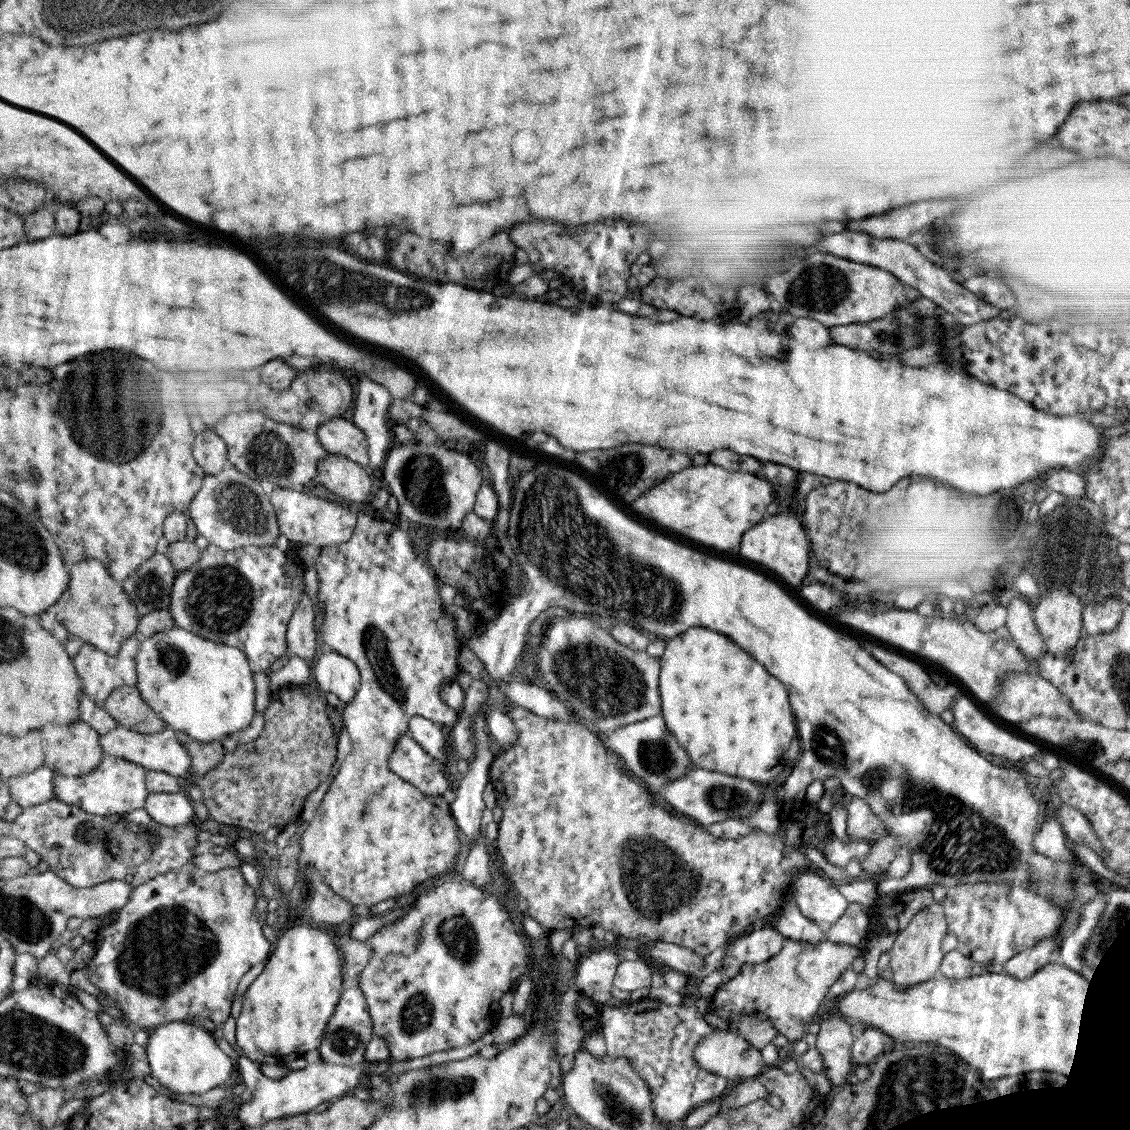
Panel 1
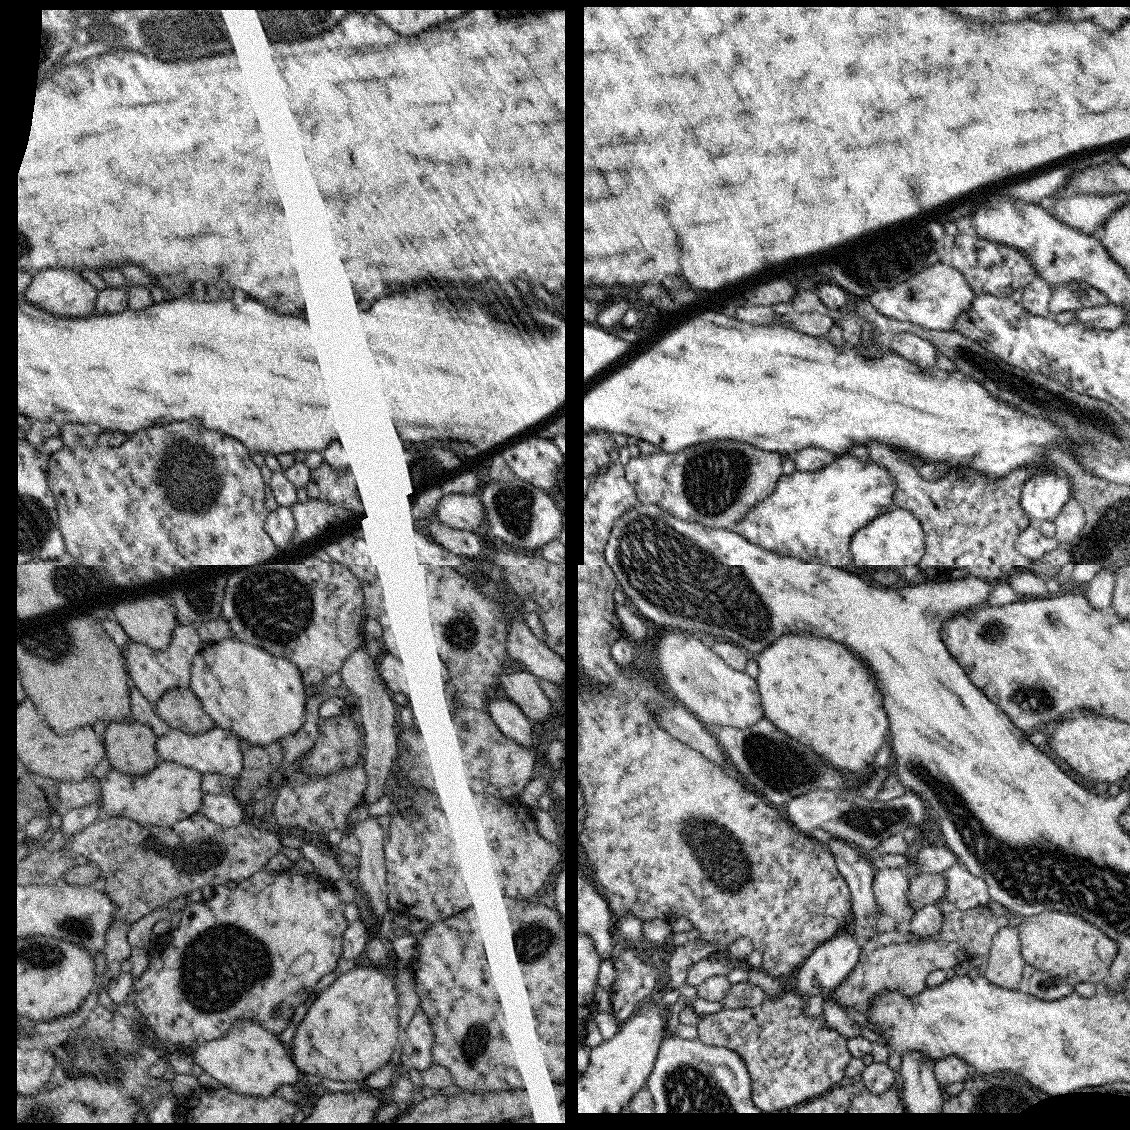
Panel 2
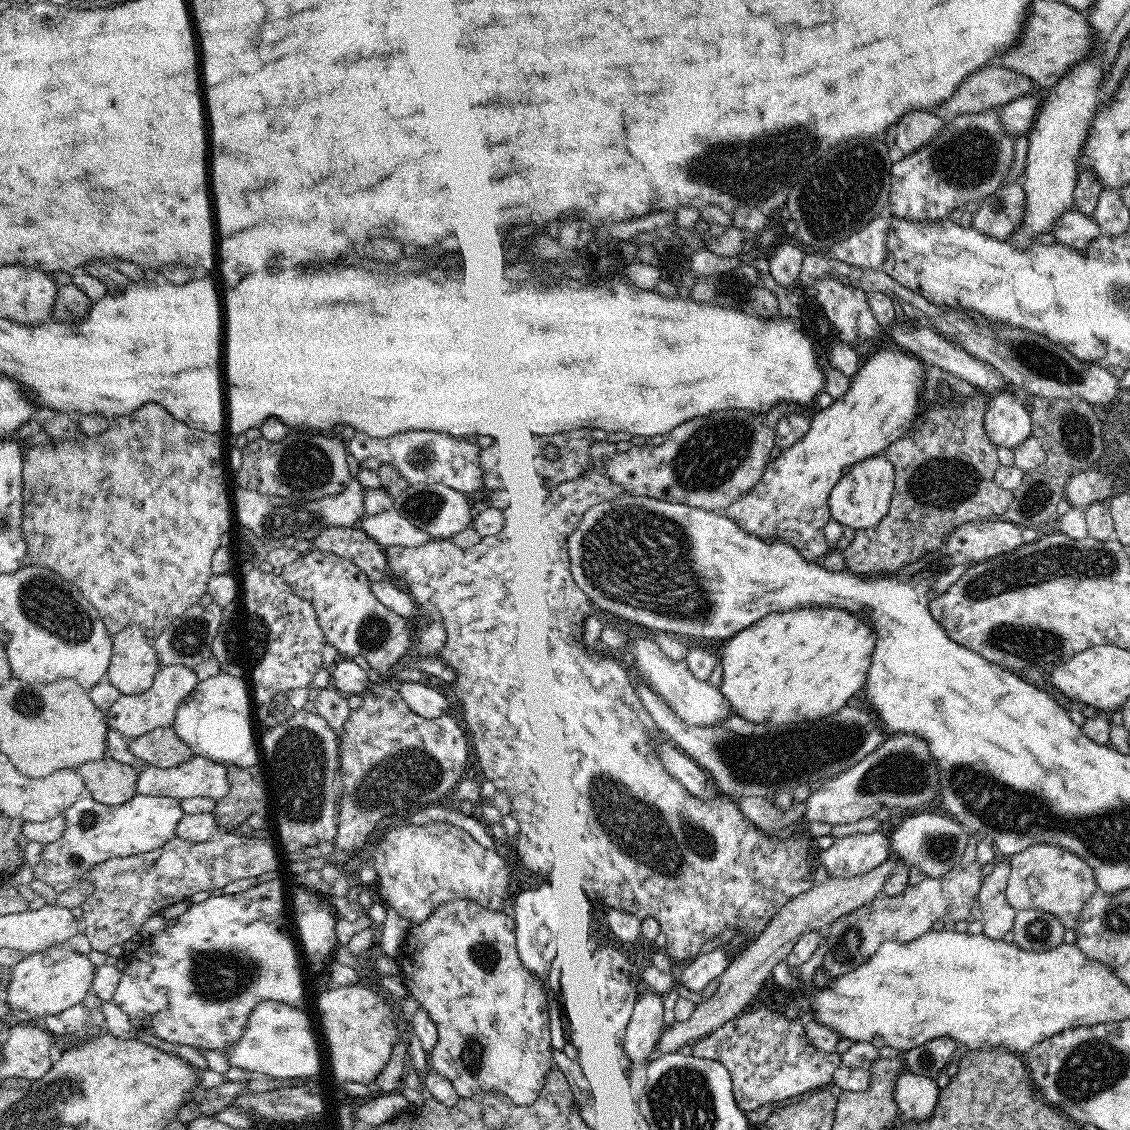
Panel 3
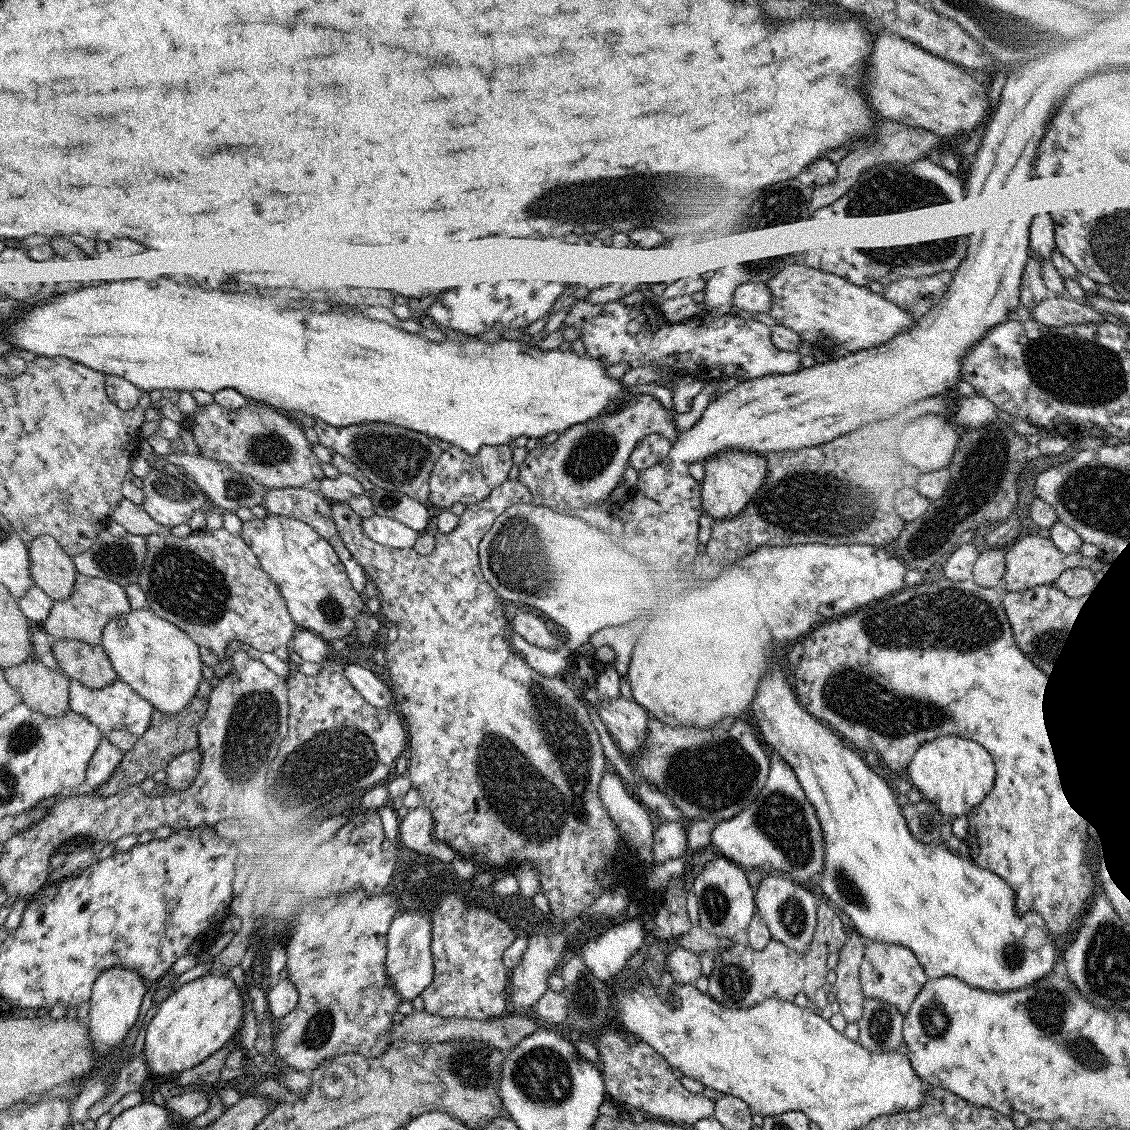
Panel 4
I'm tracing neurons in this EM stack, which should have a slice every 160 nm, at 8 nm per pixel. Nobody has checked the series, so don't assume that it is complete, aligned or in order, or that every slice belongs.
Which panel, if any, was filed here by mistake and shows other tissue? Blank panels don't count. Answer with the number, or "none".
none

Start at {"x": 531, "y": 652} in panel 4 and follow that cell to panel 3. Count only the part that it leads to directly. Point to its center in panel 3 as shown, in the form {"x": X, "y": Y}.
{"x": 747, "y": 761}

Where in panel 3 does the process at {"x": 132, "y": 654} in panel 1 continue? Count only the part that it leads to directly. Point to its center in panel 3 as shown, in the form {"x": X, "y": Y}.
{"x": 139, "y": 715}

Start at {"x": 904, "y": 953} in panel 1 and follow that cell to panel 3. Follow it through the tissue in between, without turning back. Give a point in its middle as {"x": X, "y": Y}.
{"x": 997, "y": 918}

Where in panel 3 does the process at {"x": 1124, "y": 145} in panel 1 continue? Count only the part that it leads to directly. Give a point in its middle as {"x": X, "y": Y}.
{"x": 1057, "y": 38}

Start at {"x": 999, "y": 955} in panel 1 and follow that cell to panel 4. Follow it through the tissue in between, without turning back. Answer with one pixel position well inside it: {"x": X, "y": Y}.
{"x": 894, "y": 975}

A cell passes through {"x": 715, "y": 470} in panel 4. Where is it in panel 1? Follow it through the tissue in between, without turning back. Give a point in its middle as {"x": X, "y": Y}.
{"x": 774, "y": 555}

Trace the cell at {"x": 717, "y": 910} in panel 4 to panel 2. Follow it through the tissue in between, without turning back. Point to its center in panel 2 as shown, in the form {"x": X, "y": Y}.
{"x": 890, "y": 887}

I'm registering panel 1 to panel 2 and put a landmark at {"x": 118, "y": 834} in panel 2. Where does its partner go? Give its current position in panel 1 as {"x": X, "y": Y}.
{"x": 53, "y": 823}

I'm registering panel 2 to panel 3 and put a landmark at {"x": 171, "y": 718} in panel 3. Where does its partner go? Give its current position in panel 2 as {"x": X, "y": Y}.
{"x": 179, "y": 674}

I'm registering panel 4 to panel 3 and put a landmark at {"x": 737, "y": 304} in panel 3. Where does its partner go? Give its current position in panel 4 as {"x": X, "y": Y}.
{"x": 626, "y": 337}

